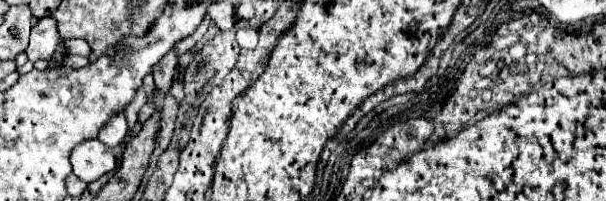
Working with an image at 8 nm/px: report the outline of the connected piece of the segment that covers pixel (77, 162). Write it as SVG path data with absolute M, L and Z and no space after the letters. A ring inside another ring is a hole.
M90 138L72 148L70 164L74 174L90 184L116 168L116 156L110 146L102 144L98 138Z

